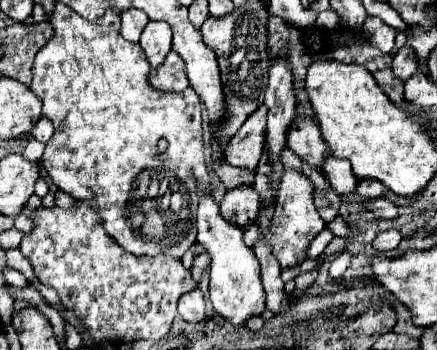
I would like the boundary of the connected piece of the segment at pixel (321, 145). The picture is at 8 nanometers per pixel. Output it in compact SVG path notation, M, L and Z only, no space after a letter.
M296 115L296 121L288 129L288 147L302 159L314 167L322 167L328 147L318 131L318 125L308 115Z

